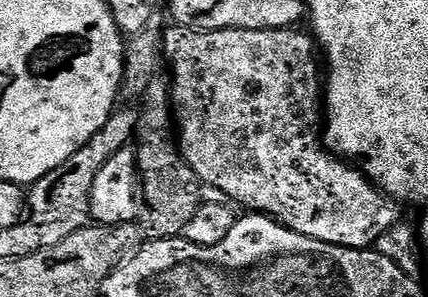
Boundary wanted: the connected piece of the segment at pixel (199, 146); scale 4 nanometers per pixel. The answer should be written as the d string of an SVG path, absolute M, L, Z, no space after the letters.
M173 25L165 32L163 59L171 76L169 97L175 120L175 135L179 140L182 155L206 188L214 187L215 190L222 191L226 200L234 204L242 203L250 212L264 213L282 223L284 227L290 227L295 233L303 233L303 237L315 237L315 241L327 241L327 245L354 247L360 251L376 245L379 237L383 237L383 233L387 233L387 229L391 229L391 225L395 225L402 218L402 208L396 199L392 199L376 183L372 183L364 171L332 154L323 142L323 67L319 62L319 47L312 34L304 35L301 29L252 31L230 27L222 31L194 31L192 27Z

